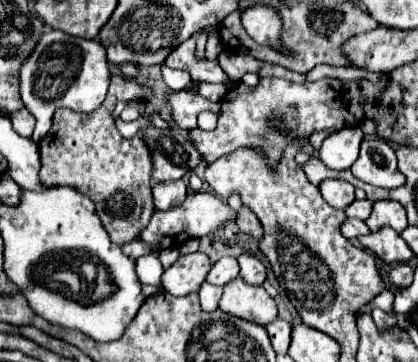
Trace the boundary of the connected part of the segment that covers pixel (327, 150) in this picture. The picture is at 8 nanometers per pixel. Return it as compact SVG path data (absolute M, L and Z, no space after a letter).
M346 126L322 142L318 156L332 170L346 170L358 158L362 138L364 134L358 126Z

